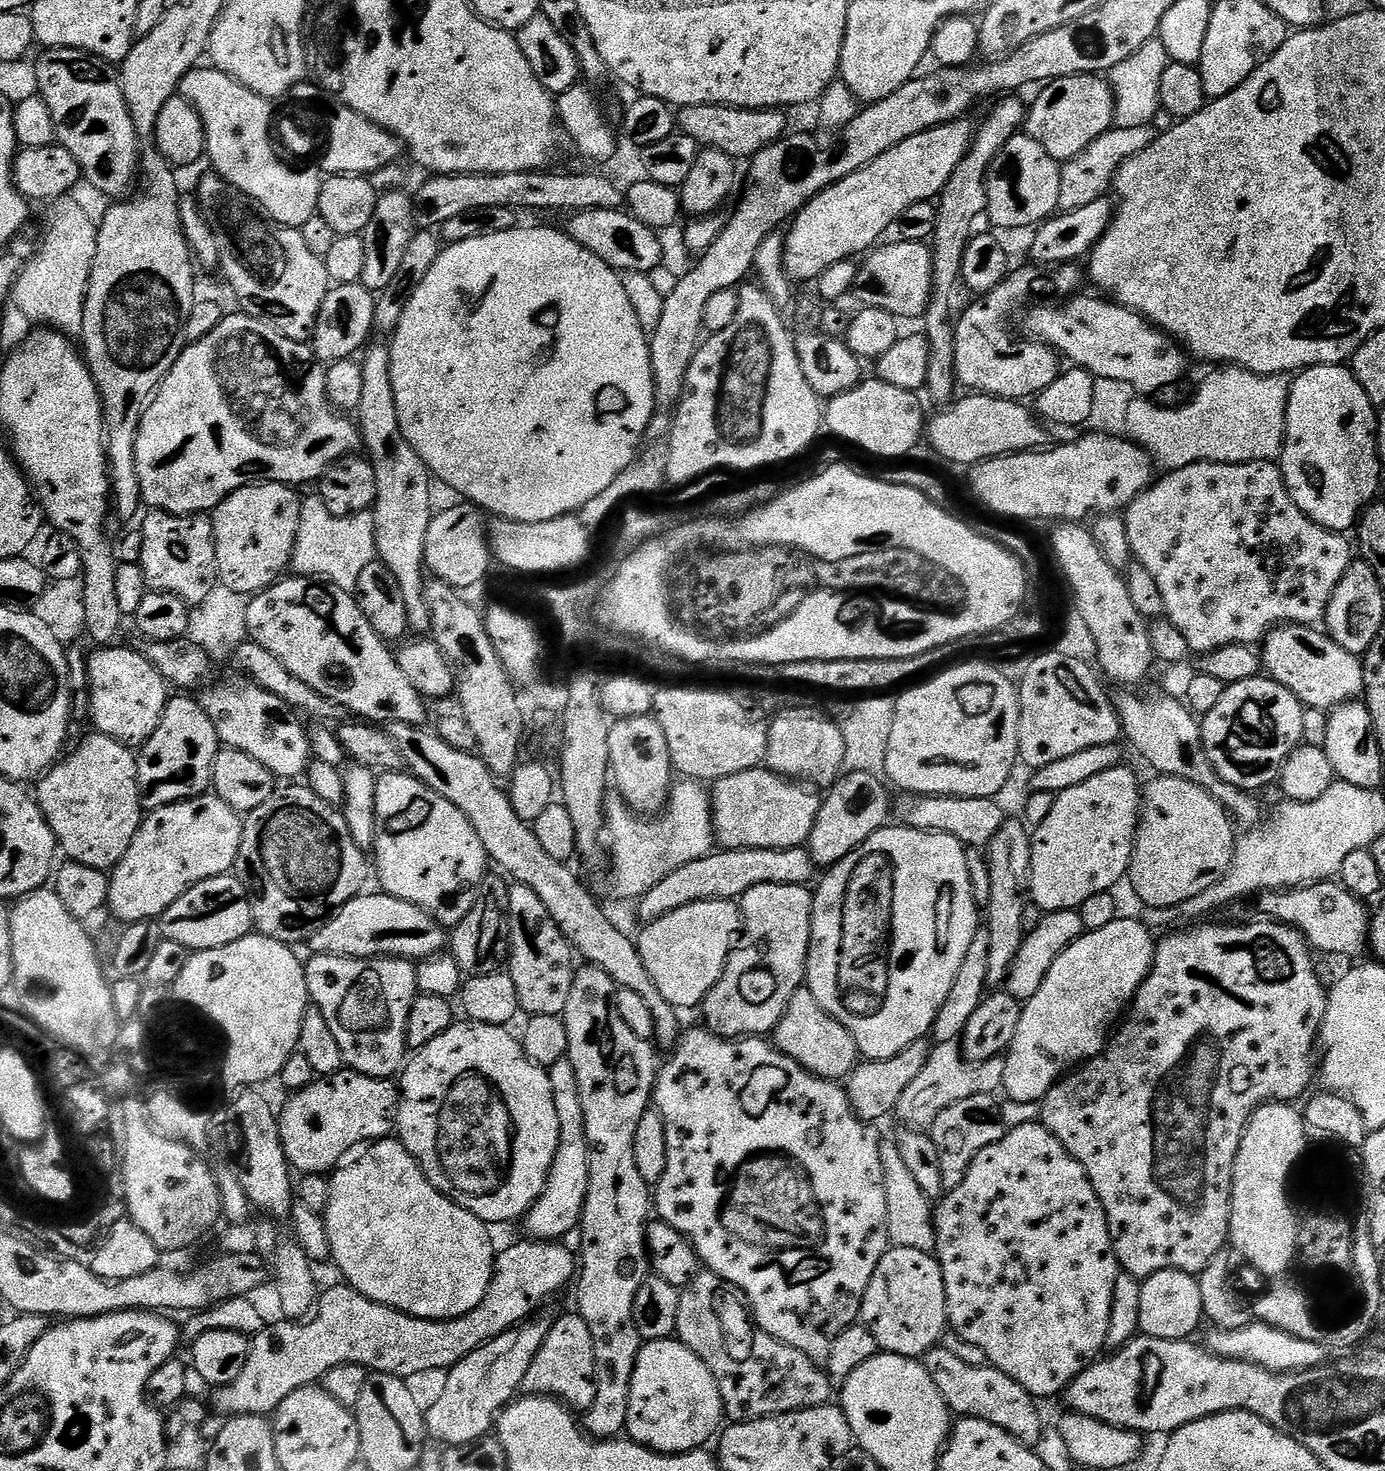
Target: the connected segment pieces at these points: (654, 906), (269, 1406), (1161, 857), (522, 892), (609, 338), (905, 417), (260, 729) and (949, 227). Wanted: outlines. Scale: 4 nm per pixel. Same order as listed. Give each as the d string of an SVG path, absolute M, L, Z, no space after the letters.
M804 846L770 850L761 848L713 850L694 862L686 862L686 866L678 866L678 870L674 870L674 874L666 874L666 878L662 878L658 886L650 886L650 890L646 890L638 900L641 921L657 920L674 910L682 910L682 906L690 906L703 900L736 902L743 898L746 890L763 884L808 886L817 879L816 872L818 876L818 865L812 861L812 856Z
M524 1238L521 1244L512 1244L501 1252L499 1249L492 1261L492 1281L482 1302L465 1316L453 1320L419 1320L416 1316L408 1316L396 1308L388 1308L385 1304L366 1298L344 1282L339 1282L340 1284L334 1285L333 1288L325 1287L318 1300L320 1316L313 1315L303 1322L285 1318L280 1324L265 1326L251 1337L246 1366L242 1366L238 1378L215 1389L216 1408L220 1412L225 1412L223 1415L228 1418L268 1416L275 1413L276 1407L294 1390L323 1381L330 1368L343 1364L360 1364L372 1372L385 1372L401 1378L420 1376L423 1372L436 1372L439 1368L441 1370L453 1368L458 1362L462 1362L462 1358L466 1358L466 1354L474 1354L474 1350L498 1338L498 1334L515 1328L516 1325L537 1315L543 1309L540 1307L547 1302L548 1296L562 1291L568 1283L569 1285L573 1283L578 1272L578 1260L573 1253L571 1256L564 1246L560 1242Z
M1157 775L1152 779L1156 780L1145 783L1142 788L1140 821L1136 825L1136 841L1126 880L1132 883L1142 903L1163 910L1186 902L1186 898L1194 898L1194 894L1202 894L1202 890L1210 890L1214 882L1223 878L1234 858L1238 832L1232 817L1202 786L1194 786L1194 782L1177 776Z
M509 883L508 886L508 943L510 945L506 957L506 970L514 978L514 990L518 990L518 1002L521 1009L529 1017L536 1015L560 1016L566 1006L566 998L570 998L570 986L574 975L574 953L568 941L564 939L562 930L550 918L550 910L542 903L542 898L530 890L525 884Z
M517 226L506 230L502 234L486 234L478 238L466 238L466 242L458 242L441 247L438 258L434 266L430 266L426 278L422 278L422 286L413 290L410 302L406 302L406 310L398 322L396 331L390 336L390 382L394 382L394 402L398 406L398 422L402 426L402 434L410 446L422 458L422 462L428 468L429 473L437 481L440 480L448 488L453 488L457 492L457 497L471 502L485 513L493 512L493 517L502 520L517 520L518 522L550 522L554 518L564 516L568 512L577 512L579 508L584 508L586 502L598 498L598 494L604 491L615 482L623 472L637 459L638 451L636 447L640 444L640 439L645 439L648 424L651 422L656 411L656 387L652 381L652 363L650 362L650 350L648 349L649 337L646 335L643 326L638 322L638 314L634 314L634 306L630 306L630 298L620 281L620 273L615 268L606 266L602 258L590 254L578 242L574 242L563 231L556 228L523 228Z
M878 378L865 379L847 392L831 397L826 404L826 428L848 444L857 444L876 456L904 456L926 432L926 415L920 396L898 390Z
M235 675L217 688L205 687L198 696L210 722L214 722L221 745L250 754L250 758L262 762L277 778L303 777L310 763L310 749L305 725L300 725L301 717L289 704L282 702L282 698L270 694L270 690L262 690L262 686L253 684L243 675Z
M1008 94L1003 98L997 99L992 109L988 112L988 117L975 129L972 145L968 152L958 162L958 170L950 174L950 182L940 191L938 197L938 207L936 209L936 225L930 237L930 247L932 250L932 297L928 303L928 310L922 317L922 334L928 340L928 378L926 381L926 392L929 392L934 399L940 403L940 406L947 405L953 399L952 391L958 388L956 378L956 359L954 358L954 342L956 341L956 325L954 323L954 312L952 316L952 307L956 304L956 291L962 288L962 262L964 261L964 251L968 241L974 235L972 227L976 224L976 216L983 217L988 211L988 199L986 198L986 178L988 177L988 168L994 162L998 150L1010 142L1012 136L1017 135L1026 124L1026 104L1016 100L1015 95Z

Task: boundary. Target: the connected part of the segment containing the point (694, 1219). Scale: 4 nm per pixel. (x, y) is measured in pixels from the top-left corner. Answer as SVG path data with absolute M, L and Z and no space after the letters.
M685 1027L681 1031L679 1040L676 1041L675 1048L667 1053L668 1061L659 1065L656 1073L656 1091L654 1093L654 1108L660 1113L662 1122L666 1126L666 1170L662 1174L662 1178L654 1186L654 1212L656 1212L661 1221L669 1224L674 1230L678 1230L684 1235L693 1248L696 1250L700 1263L705 1269L714 1274L718 1274L728 1283L735 1291L741 1293L755 1319L756 1324L766 1333L767 1336L773 1336L776 1340L782 1341L786 1346L794 1346L794 1350L802 1350L802 1354L806 1354L806 1358L810 1358L818 1365L823 1365L830 1358L830 1346L834 1346L834 1338L838 1338L838 1334L842 1334L842 1330L846 1330L850 1325L860 1320L860 1307L864 1301L866 1294L866 1286L870 1286L870 1278L874 1278L874 1270L878 1266L878 1262L884 1257L885 1252L890 1247L888 1239L888 1227L886 1226L886 1190L884 1189L884 1171L882 1170L882 1158L880 1157L881 1137L876 1136L875 1127L869 1126L865 1121L858 1119L852 1112L852 1107L848 1101L847 1091L837 1081L824 1080L820 1076L816 1076L812 1072L807 1072L805 1068L798 1062L794 1062L794 1058L790 1058L786 1054L782 1054L775 1046L771 1039L761 1038L759 1035L753 1034L743 1038L725 1038L716 1036L709 1032L707 1027L700 1028Z

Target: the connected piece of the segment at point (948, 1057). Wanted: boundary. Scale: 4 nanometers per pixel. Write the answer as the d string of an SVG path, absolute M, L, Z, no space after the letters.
M952 1040L931 1049L926 1058L926 1066L922 1066L922 1074L906 1086L902 1098L898 1098L895 1119L900 1119L904 1126L912 1130L931 1129L934 1118L946 1110L946 1106L954 1106L954 1102L962 1102L962 1098L986 1096L1001 1091L1004 1083L1004 1056L999 1055L992 1060L983 1060L981 1064L971 1064L965 1060L961 1045Z

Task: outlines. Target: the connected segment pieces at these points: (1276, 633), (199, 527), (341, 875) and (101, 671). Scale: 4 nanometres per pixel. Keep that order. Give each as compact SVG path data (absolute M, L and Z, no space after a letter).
M1281 624L1271 629L1262 641L1262 668L1309 708L1331 710L1357 699L1364 690L1361 657L1342 650L1327 631L1316 626Z
M155 510L147 513L144 525L139 525L142 534L142 558L140 569L146 574L149 589L154 592L169 592L185 600L189 606L202 603L213 587L218 584L216 575L216 543L212 533L212 521L207 515L175 516L169 512Z
M292 782L289 788L284 786L277 787L275 792L270 794L270 798L266 798L266 802L262 802L262 806L258 806L258 810L247 813L242 820L242 838L238 846L238 854L234 865L234 874L242 882L242 886L248 895L250 902L250 914L252 915L252 923L255 931L261 936L269 936L278 942L289 946L297 946L303 942L311 941L312 935L321 928L336 909L341 908L346 902L350 902L354 897L361 895L365 891L364 883L367 882L368 876L370 880L370 860L366 857L365 849L359 848L354 842L354 838L350 838L350 826L346 826L346 818L343 811L339 807L322 802L322 798L318 798L318 794L314 794L303 783Z
M100 646L96 653L88 656L88 695L92 698L90 724L99 735L114 738L120 744L142 746L158 730L164 708L170 699L169 685L158 674L158 670L135 647Z

